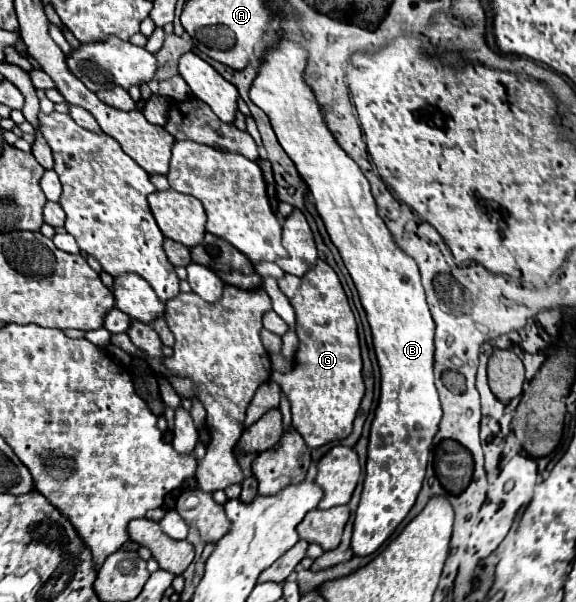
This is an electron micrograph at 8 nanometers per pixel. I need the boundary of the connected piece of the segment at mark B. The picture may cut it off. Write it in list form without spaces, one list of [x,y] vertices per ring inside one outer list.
[[[287,41],[275,45],[265,53],[249,97],[269,115],[281,147],[307,183],[331,241],[337,245],[359,289],[373,331],[381,367],[381,397],[371,425],[363,493],[351,539],[355,555],[371,555],[411,511],[421,491],[431,441],[443,415],[433,377],[435,323],[425,301],[417,263],[395,245],[387,225],[377,215],[369,181],[329,133],[319,103],[301,77],[305,61],[307,53],[299,45]]]

